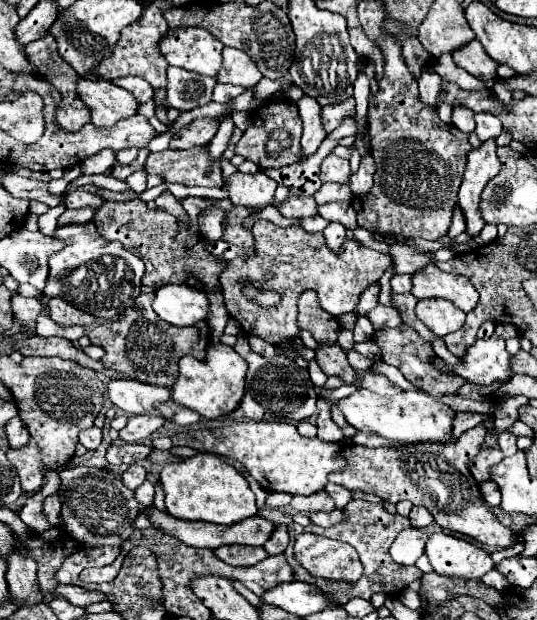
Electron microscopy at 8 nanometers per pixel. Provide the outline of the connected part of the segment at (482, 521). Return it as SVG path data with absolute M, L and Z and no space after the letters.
M485 423L465 431L455 445L439 445L439 443L417 443L405 449L369 449L363 445L347 445L343 455L347 459L347 469L339 473L331 473L329 481L339 483L347 489L365 491L381 497L389 503L411 501L413 505L423 505L433 515L435 523L443 529L457 531L477 539L483 545L507 549L519 541L509 527L501 525L501 521L493 515L489 505L485 503L479 483L473 479L469 471L469 459L479 453L479 447L485 439Z

